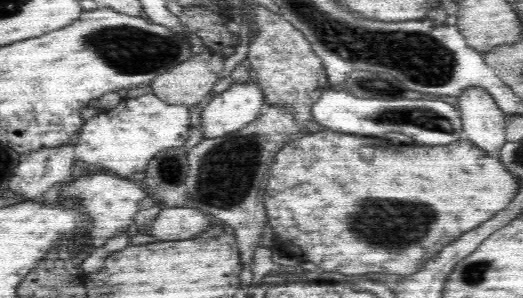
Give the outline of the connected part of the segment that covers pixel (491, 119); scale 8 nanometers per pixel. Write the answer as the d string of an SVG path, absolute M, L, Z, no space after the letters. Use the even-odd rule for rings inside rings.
M468 88L458 96L458 100L466 139L499 159L499 152L507 142L505 112L483 88Z

